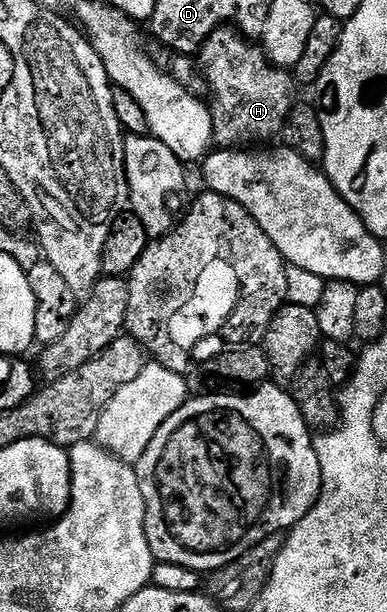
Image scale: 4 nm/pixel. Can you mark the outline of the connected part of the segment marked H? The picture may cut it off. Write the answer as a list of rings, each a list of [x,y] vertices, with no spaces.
[[[235,27],[218,28],[208,36],[206,43],[201,47],[198,65],[202,70],[203,80],[204,77],[208,80],[208,89],[212,92],[212,136],[217,146],[231,150],[237,147],[252,147],[257,144],[255,141],[268,143],[272,141],[271,137],[279,138],[283,134],[286,119],[298,101],[298,85],[289,70],[280,69],[269,61],[267,53],[259,44],[253,43]]]

